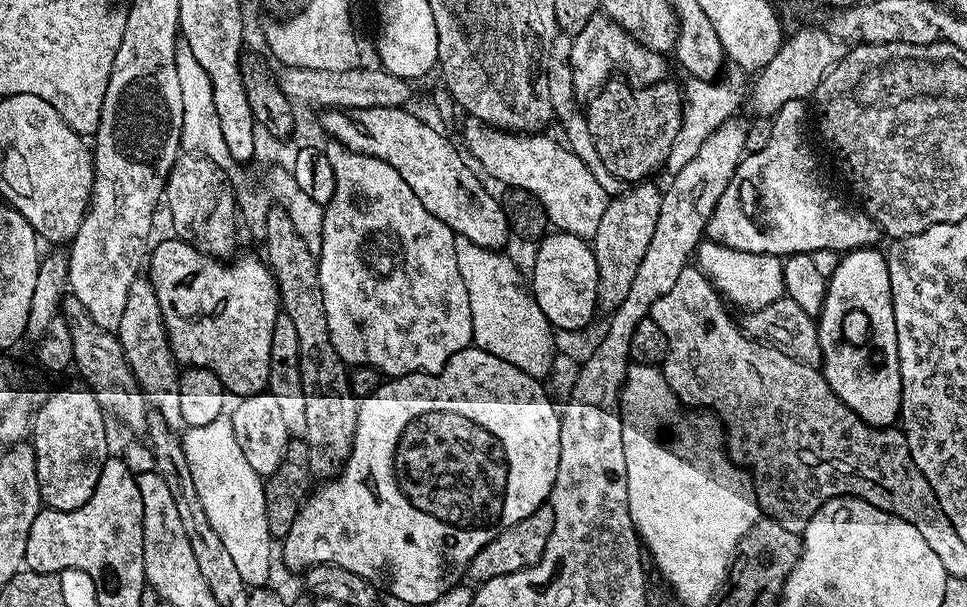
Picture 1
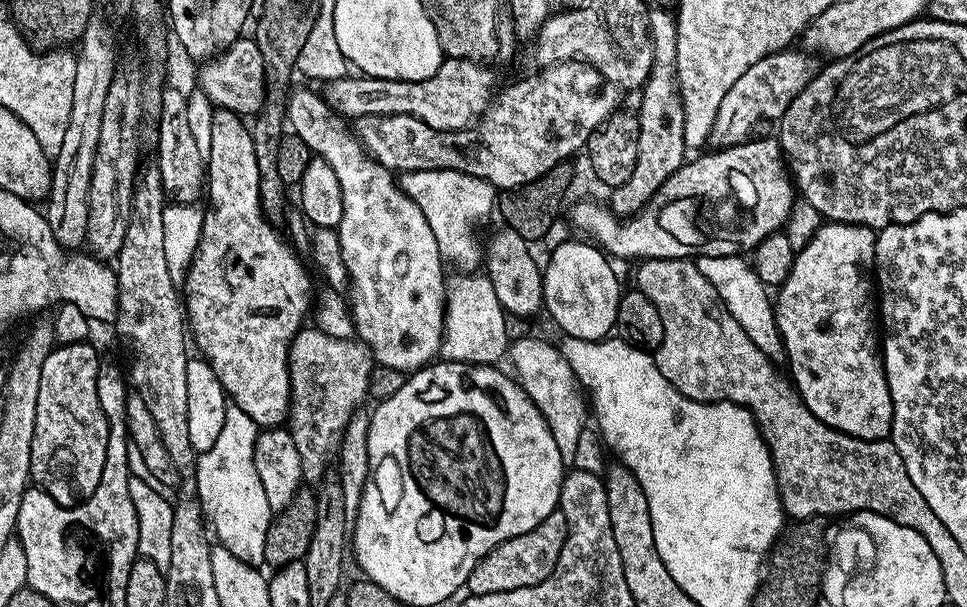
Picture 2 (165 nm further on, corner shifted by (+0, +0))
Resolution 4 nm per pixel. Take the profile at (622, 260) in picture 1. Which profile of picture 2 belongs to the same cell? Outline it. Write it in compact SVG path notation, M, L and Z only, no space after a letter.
M652 8L648 14L648 32L652 35L652 72L644 83L640 100L640 133L638 134L638 158L634 162L634 174L626 178L622 186L611 189L610 207L617 216L627 218L644 211L652 195L686 163L684 146L684 103L680 97L680 85L676 83L678 62L678 30L675 15L670 11Z

